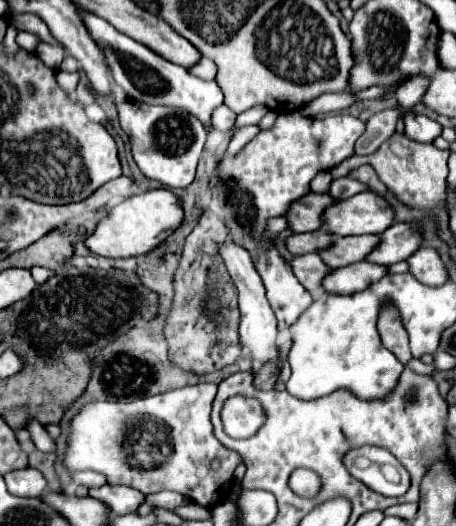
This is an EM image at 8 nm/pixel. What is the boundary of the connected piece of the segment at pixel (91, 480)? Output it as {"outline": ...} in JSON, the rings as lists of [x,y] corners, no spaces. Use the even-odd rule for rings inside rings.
{"outline":[[[75,473],[73,483],[75,485],[85,485],[87,489],[91,489],[91,487],[105,485],[105,477],[101,473]]]}

